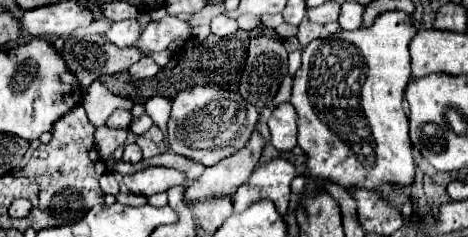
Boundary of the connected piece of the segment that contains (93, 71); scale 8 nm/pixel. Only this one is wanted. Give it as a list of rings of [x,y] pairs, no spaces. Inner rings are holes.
[[[106,36],[68,38],[62,48],[68,70],[76,76],[82,88],[88,88],[96,78],[104,74],[116,74],[128,70],[142,58],[138,48],[116,48]]]

